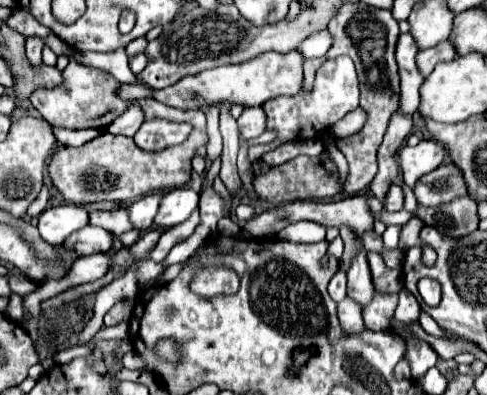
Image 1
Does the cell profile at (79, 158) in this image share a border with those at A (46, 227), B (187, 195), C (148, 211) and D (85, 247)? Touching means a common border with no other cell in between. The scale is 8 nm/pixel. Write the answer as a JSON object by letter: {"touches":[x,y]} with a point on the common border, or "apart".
{"A":{"touches":[74,203]},"B":{"touches":[177,186]},"C":{"touches":[149,193]},"D":"apart"}

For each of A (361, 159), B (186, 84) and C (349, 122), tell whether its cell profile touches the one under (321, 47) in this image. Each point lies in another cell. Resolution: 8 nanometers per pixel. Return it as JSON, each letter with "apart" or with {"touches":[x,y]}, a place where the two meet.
{"A":{"touches":[331,40]},"B":{"touches":[300,54]},"C":"apart"}

